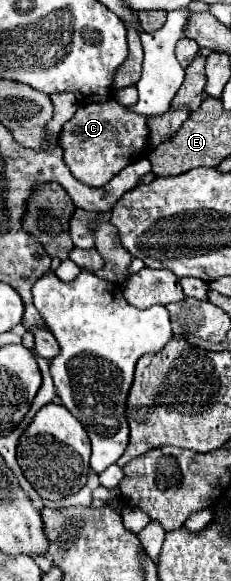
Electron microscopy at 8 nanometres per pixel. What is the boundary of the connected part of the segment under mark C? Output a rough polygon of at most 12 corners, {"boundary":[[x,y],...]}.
{"boundary":[[113,98],[79,106],[63,160],[105,186],[149,150],[147,118]]}

